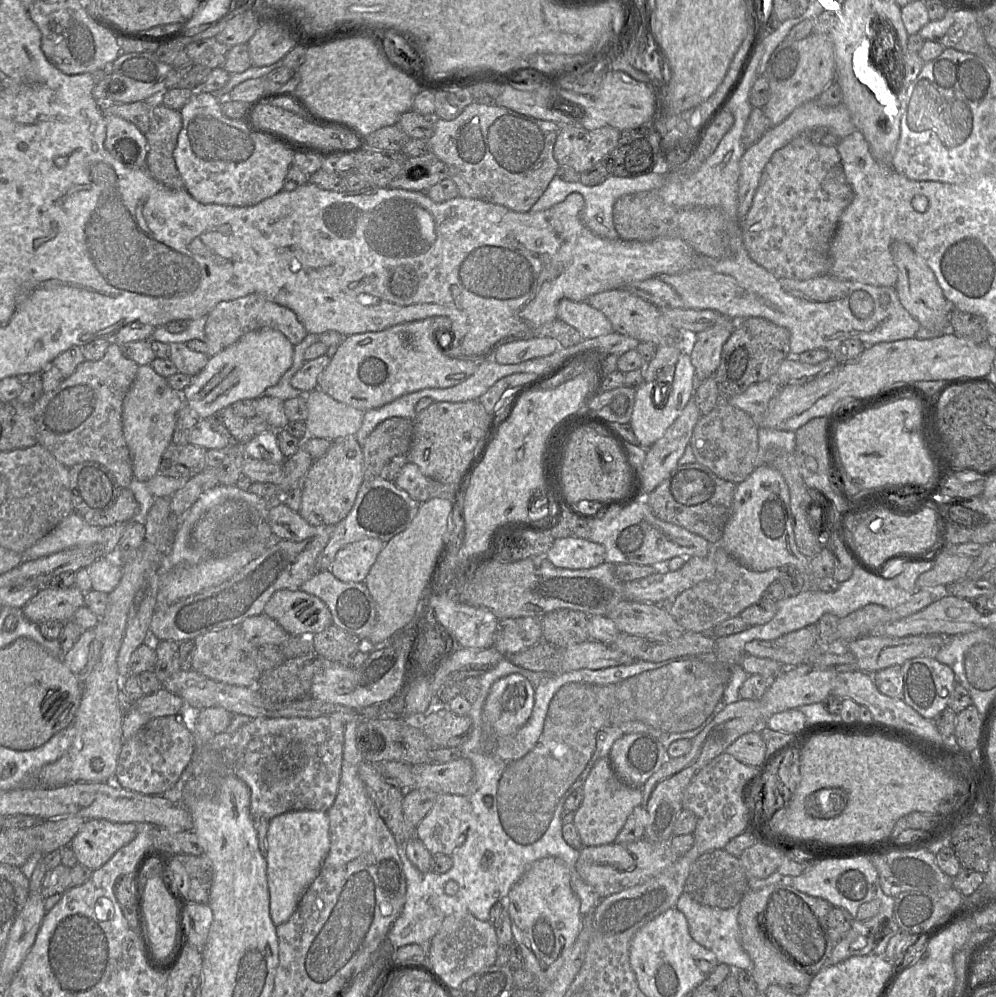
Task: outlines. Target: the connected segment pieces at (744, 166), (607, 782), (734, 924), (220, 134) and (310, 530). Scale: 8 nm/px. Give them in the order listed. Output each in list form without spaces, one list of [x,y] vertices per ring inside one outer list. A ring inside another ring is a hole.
[[[816,100],[800,105],[784,121],[778,125],[771,126],[756,143],[746,148],[741,157],[737,210],[737,218],[739,220],[746,217],[765,166],[773,154],[786,146],[795,137],[816,128],[827,128],[839,139],[845,138],[857,130],[848,108],[843,103],[837,106],[824,106]]]
[[[609,757],[596,761],[583,786],[581,806],[574,814],[583,847],[605,845],[614,842],[635,807],[642,803],[642,787],[632,786],[615,772]]]
[[[684,891],[677,901],[676,908],[685,915],[692,938],[712,951],[719,963],[726,964],[732,969],[748,970],[751,973],[751,958],[741,946],[739,939],[737,906],[729,909],[712,908],[698,903]]]
[[[195,91],[180,109],[182,129],[173,152],[177,169],[183,179],[184,189],[204,204],[234,207],[252,206],[283,190],[284,180],[293,165],[294,155],[285,147],[251,132],[243,119],[231,119],[222,111],[221,101],[210,92]]]
[[[283,503],[271,504],[267,522],[275,539],[301,542],[321,532],[331,533],[333,526],[312,526],[299,513]]]

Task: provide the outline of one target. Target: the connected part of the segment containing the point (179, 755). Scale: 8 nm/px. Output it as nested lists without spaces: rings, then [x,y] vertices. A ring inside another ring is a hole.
[[[181,714],[151,719],[132,738],[124,742],[114,782],[143,795],[163,795],[180,780],[195,752],[195,738],[183,723]]]

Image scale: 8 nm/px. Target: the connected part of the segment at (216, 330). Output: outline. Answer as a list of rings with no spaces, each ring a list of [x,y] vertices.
[[[253,293],[234,300],[222,301],[209,312],[205,324],[207,356],[214,356],[235,344],[248,332],[263,327],[279,330],[293,345],[299,344],[308,334],[293,310],[279,305],[261,294]]]

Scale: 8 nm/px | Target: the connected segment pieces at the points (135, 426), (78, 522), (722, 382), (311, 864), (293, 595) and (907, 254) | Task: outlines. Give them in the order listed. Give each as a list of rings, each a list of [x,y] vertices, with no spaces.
[[[150,365],[139,366],[122,405],[123,435],[130,452],[135,479],[147,482],[158,474],[161,457],[172,444],[176,417],[182,404],[182,395],[169,386],[166,378],[157,374]]]
[[[72,511],[47,535],[22,554],[23,561],[36,560],[72,547],[92,545],[100,540],[102,527],[90,525]]]
[[[749,317],[739,320],[722,347],[720,363],[713,374],[718,385],[720,402],[730,400],[734,396],[741,394],[754,383],[774,378],[781,363],[787,357],[795,357],[790,355],[790,332],[788,329],[761,317]]]
[[[288,811],[270,820],[266,836],[267,885],[273,924],[286,922],[310,884],[318,876],[330,848],[327,811]]]
[[[301,590],[277,591],[266,603],[263,613],[291,636],[311,637],[333,625],[327,605],[320,598]]]
[[[894,242],[891,246],[891,252],[894,263],[899,271],[895,290],[903,307],[922,327],[931,331],[952,333],[951,305],[945,298],[933,271],[925,260],[904,242]]]

